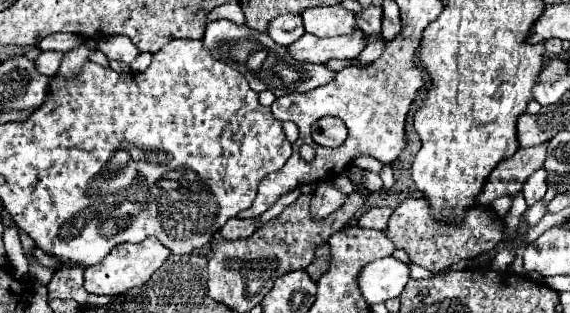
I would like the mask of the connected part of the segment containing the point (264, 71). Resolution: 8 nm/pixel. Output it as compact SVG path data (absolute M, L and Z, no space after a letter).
M216 19L208 23L202 43L214 59L220 59L226 65L238 69L256 93L266 89L270 89L276 97L292 91L304 93L304 91L312 91L314 87L326 85L330 79L334 79L334 71L326 69L324 65L290 59L290 53L286 51L286 47L274 43L266 33L258 33L248 25L236 25L228 19Z

